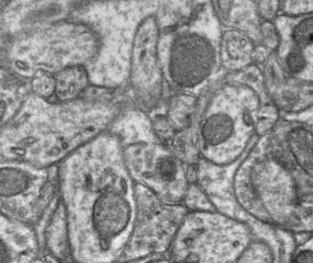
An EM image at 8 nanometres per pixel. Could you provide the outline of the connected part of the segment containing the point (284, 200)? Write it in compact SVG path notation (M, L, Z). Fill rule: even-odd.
M275 159L257 163L251 172L252 186L263 206L272 218L272 224L283 227L292 216L297 205L296 184L289 170Z

